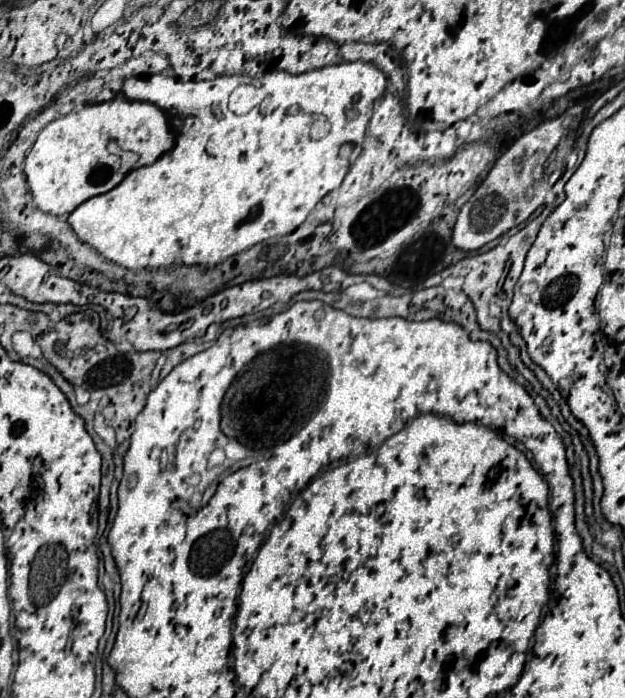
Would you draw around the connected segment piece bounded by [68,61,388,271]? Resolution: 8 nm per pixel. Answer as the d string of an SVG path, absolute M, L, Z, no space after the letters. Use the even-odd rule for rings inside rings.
M364 61L328 65L328 67L314 69L314 71L302 73L302 75L290 75L286 71L276 71L276 73L266 73L262 79L246 79L244 75L230 75L230 77L228 75L222 75L222 77L216 77L212 81L180 81L176 77L168 77L168 75L162 75L162 73L160 75L126 79L124 81L124 87L122 87L122 95L126 99L130 99L130 101L148 101L148 103L158 105L166 113L174 115L172 117L172 125L174 125L174 131L176 131L176 145L168 153L164 153L156 163L130 171L124 177L124 181L118 187L114 187L112 191L108 191L104 195L96 195L96 197L84 201L76 211L70 213L68 223L72 225L72 229L76 231L76 235L80 237L80 241L88 241L88 245L92 245L104 259L108 259L108 261L112 261L116 265L128 267L132 271L138 271L138 269L156 269L156 267L170 267L170 265L174 265L178 261L182 261L186 265L200 265L200 267L210 269L210 267L222 263L224 259L228 259L228 257L232 257L236 253L246 251L248 247L252 247L256 243L262 243L262 241L266 241L270 237L292 233L306 219L306 215L316 207L316 203L326 193L330 193L330 191L334 191L334 189L340 187L344 175L348 173L348 167L360 155L360 147L362 147L362 141L364 141L364 131L366 131L368 119L372 117L372 103L374 103L374 99L378 99L378 97L382 97L386 93L386 85L388 85L386 75L376 65L364 63ZM244 83L258 85L260 87L258 91L262 91L264 97L262 97L262 103L256 105L254 109L250 109L246 115L236 115L236 113L232 113L228 109L228 97L230 97L230 93L238 85L244 85ZM318 113L324 113L328 117L328 121L332 123L332 129L330 129L328 137L324 137L320 141L312 141L310 139L312 115L318 115ZM342 145L348 145L350 151L340 151Z

